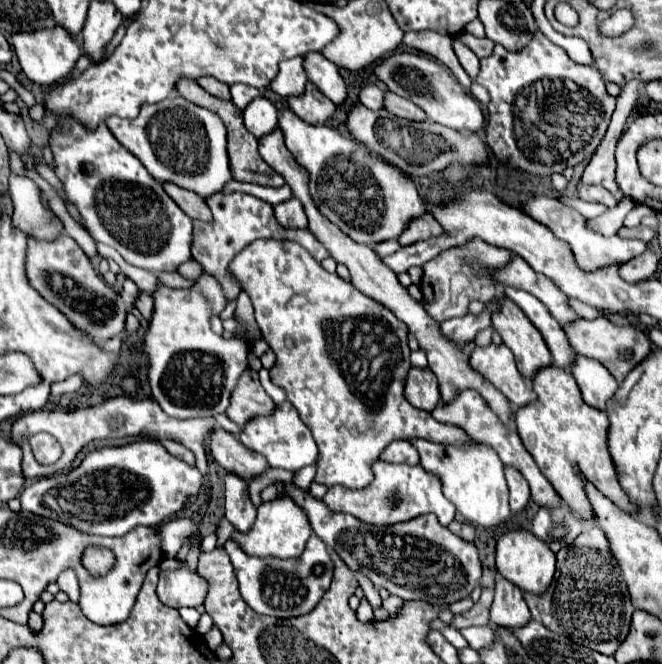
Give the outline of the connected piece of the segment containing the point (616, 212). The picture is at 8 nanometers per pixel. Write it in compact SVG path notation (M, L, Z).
M625 197L617 207L607 209L603 215L589 219L589 227L593 227L593 231L597 231L599 235L613 235L617 233L617 229L623 225L625 215L635 207L635 201Z

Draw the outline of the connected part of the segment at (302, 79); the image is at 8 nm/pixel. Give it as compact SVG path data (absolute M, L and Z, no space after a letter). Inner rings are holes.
M293 57L287 61L279 63L279 75L271 81L271 89L279 93L281 97L285 95L301 95L307 83L307 75L301 67L301 57Z

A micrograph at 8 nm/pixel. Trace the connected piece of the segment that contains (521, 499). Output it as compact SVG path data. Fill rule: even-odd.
M505 467L505 479L509 485L509 505L511 505L511 513L519 513L527 507L529 503L529 485L525 481L525 477L521 477L521 473L513 467Z

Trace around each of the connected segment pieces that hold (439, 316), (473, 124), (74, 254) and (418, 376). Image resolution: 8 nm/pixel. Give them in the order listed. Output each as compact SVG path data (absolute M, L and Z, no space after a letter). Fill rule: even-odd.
M469 239L459 247L441 251L437 257L433 257L429 263L423 265L421 305L425 307L429 317L435 319L437 323L467 315L471 301L477 299L481 303L489 303L497 295L497 287L493 287L489 271L493 271L493 267L507 267L509 259L513 259L513 251L503 247L493 247L483 239Z
M395 51L393 55L379 61L373 71L375 71L375 77L389 87L389 91L419 105L427 113L429 119L441 125L447 125L451 129L457 129L457 131L463 131L463 129L477 131L483 127L485 115L483 115L481 105L467 91L463 91L455 75L447 67L439 65L435 59L427 55L419 55L419 53Z
M67 233L61 235L55 241L51 241L51 243L47 243L47 241L35 241L35 239L29 237L27 245L29 245L29 249L27 249L27 277L29 277L29 283L49 303L53 303L59 311L63 311L71 319L71 323L75 323L77 329L85 331L97 343L103 343L105 339L109 339L113 335L119 335L123 331L123 327L125 327L125 315L135 307L135 299L139 297L139 289L137 289L137 285L131 279L125 279L121 291L117 291L115 287L109 287L107 281L91 265L91 259L83 253L83 249Z
M411 369L405 383L405 399L423 411L433 411L433 407L441 401L437 377L429 369Z

